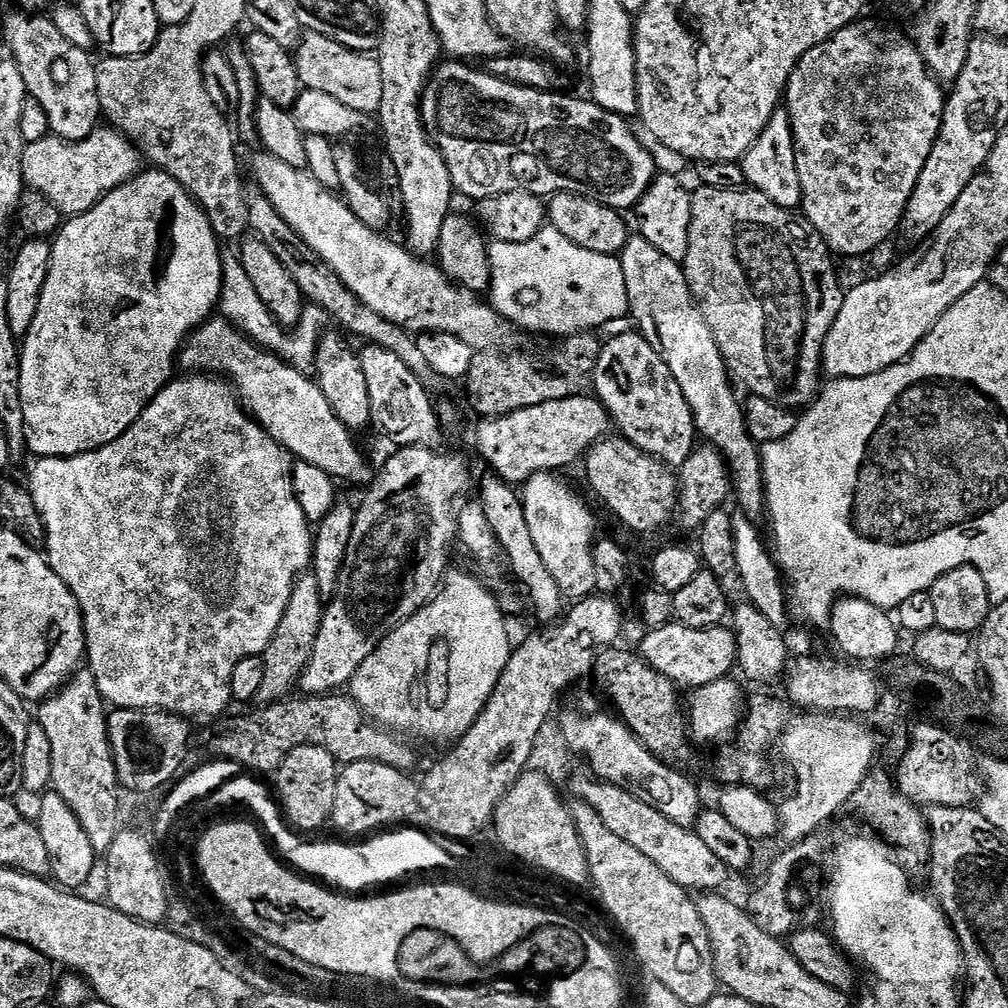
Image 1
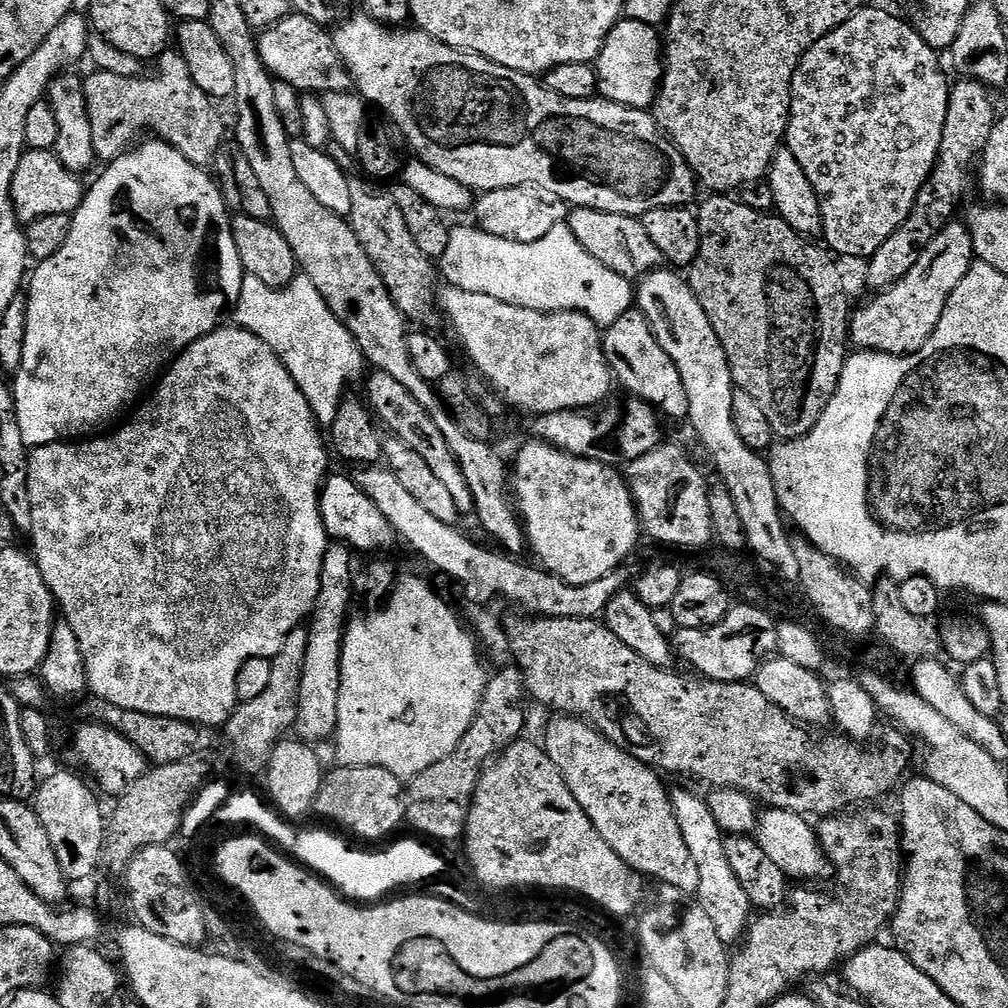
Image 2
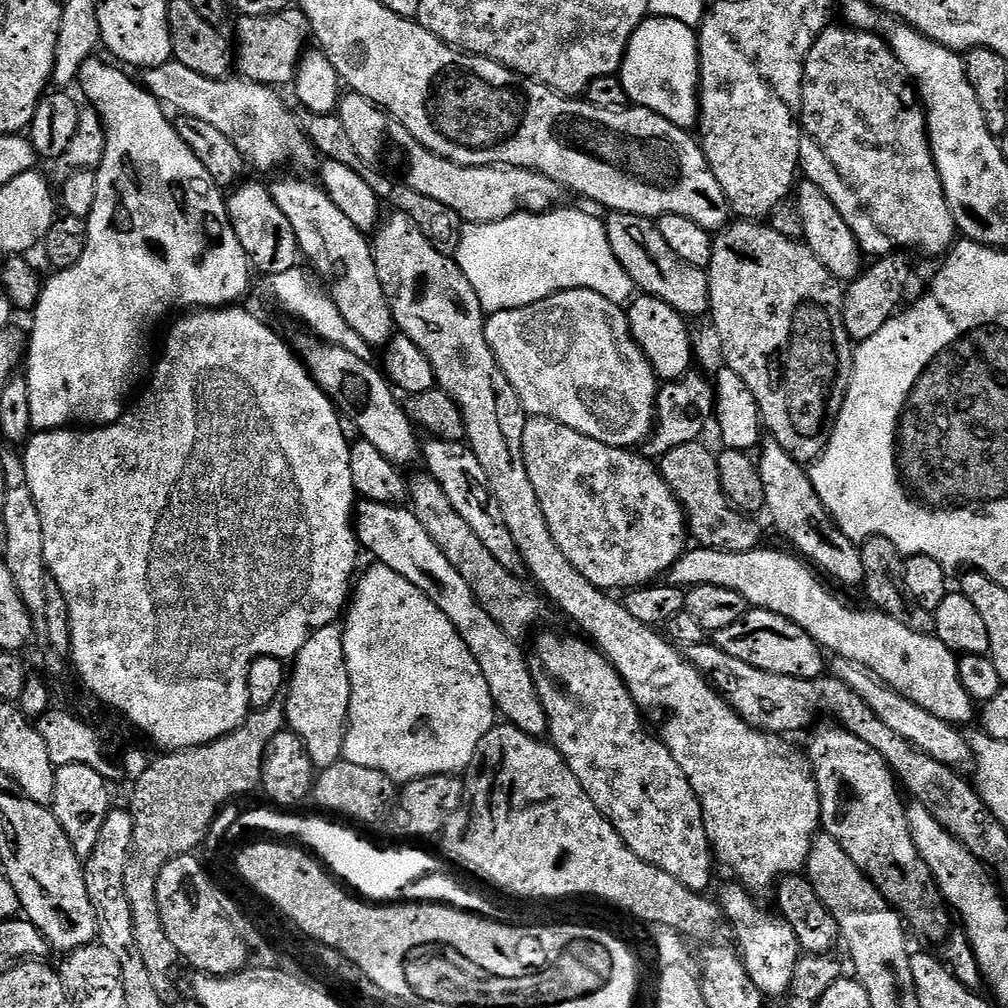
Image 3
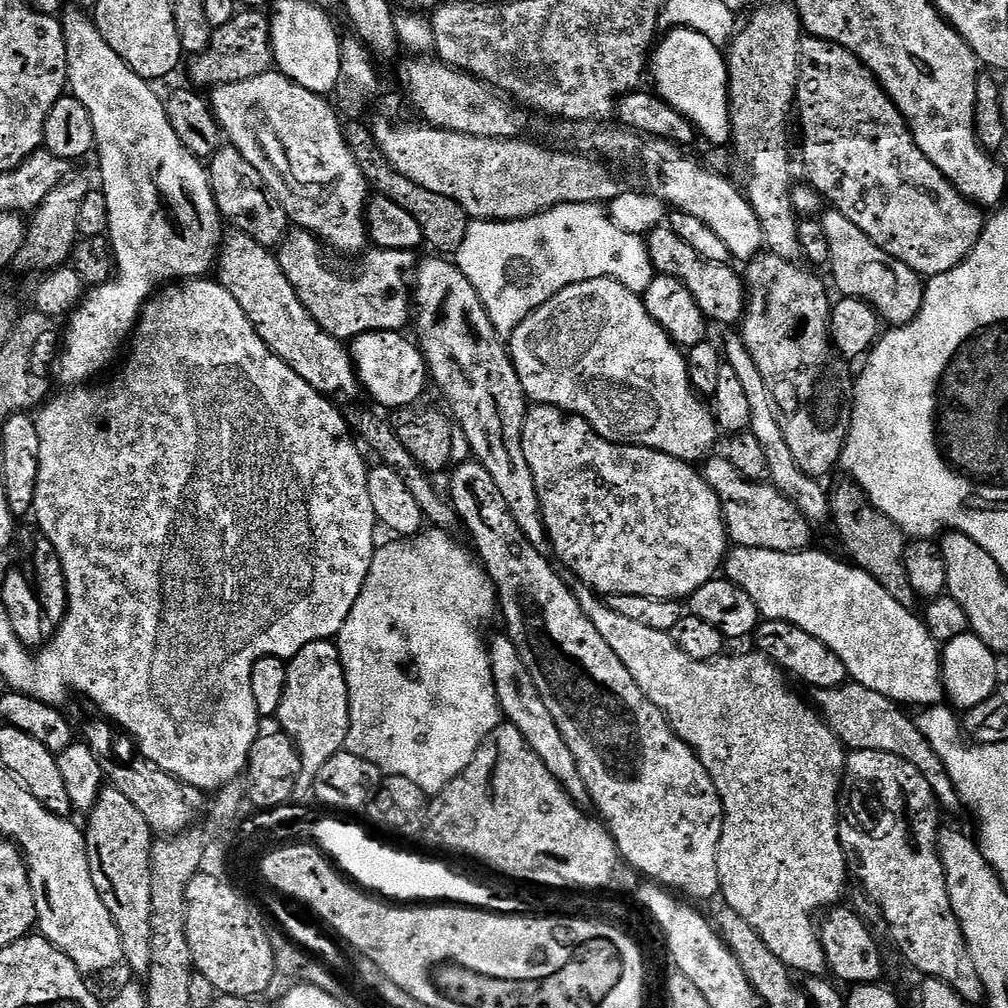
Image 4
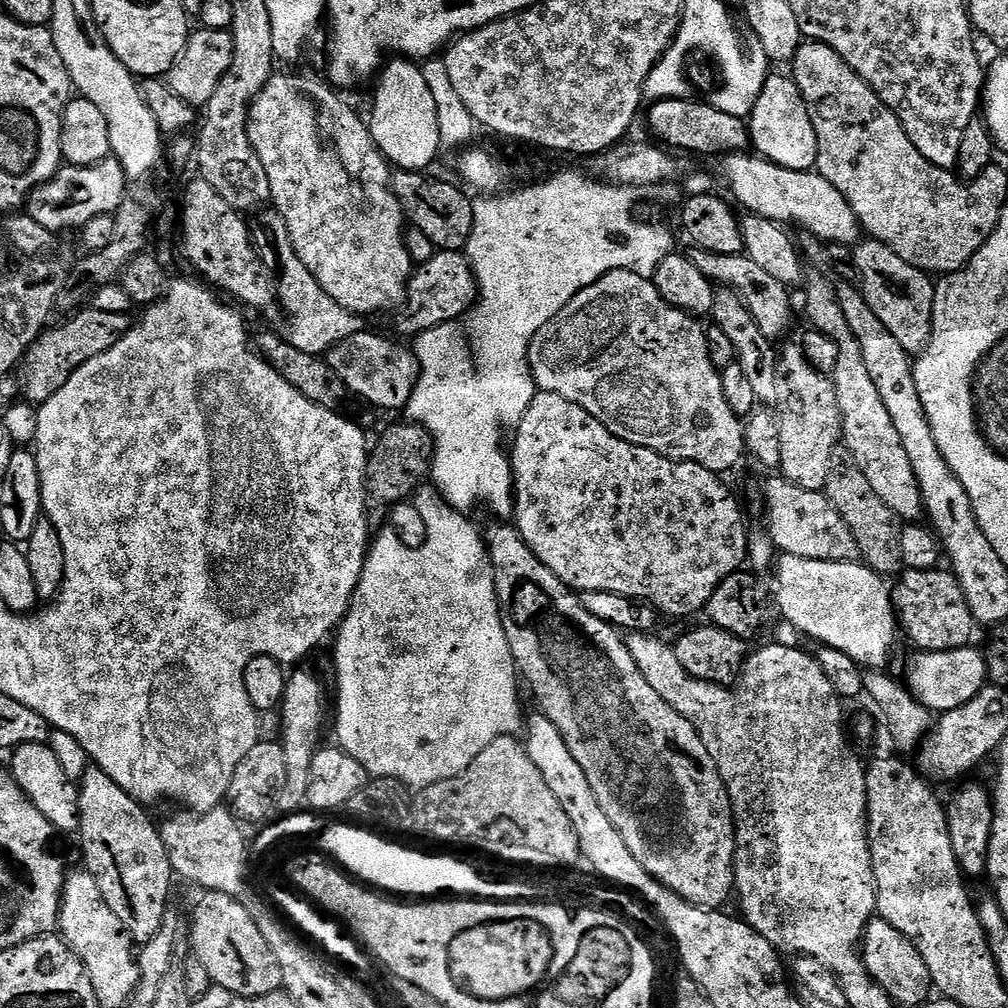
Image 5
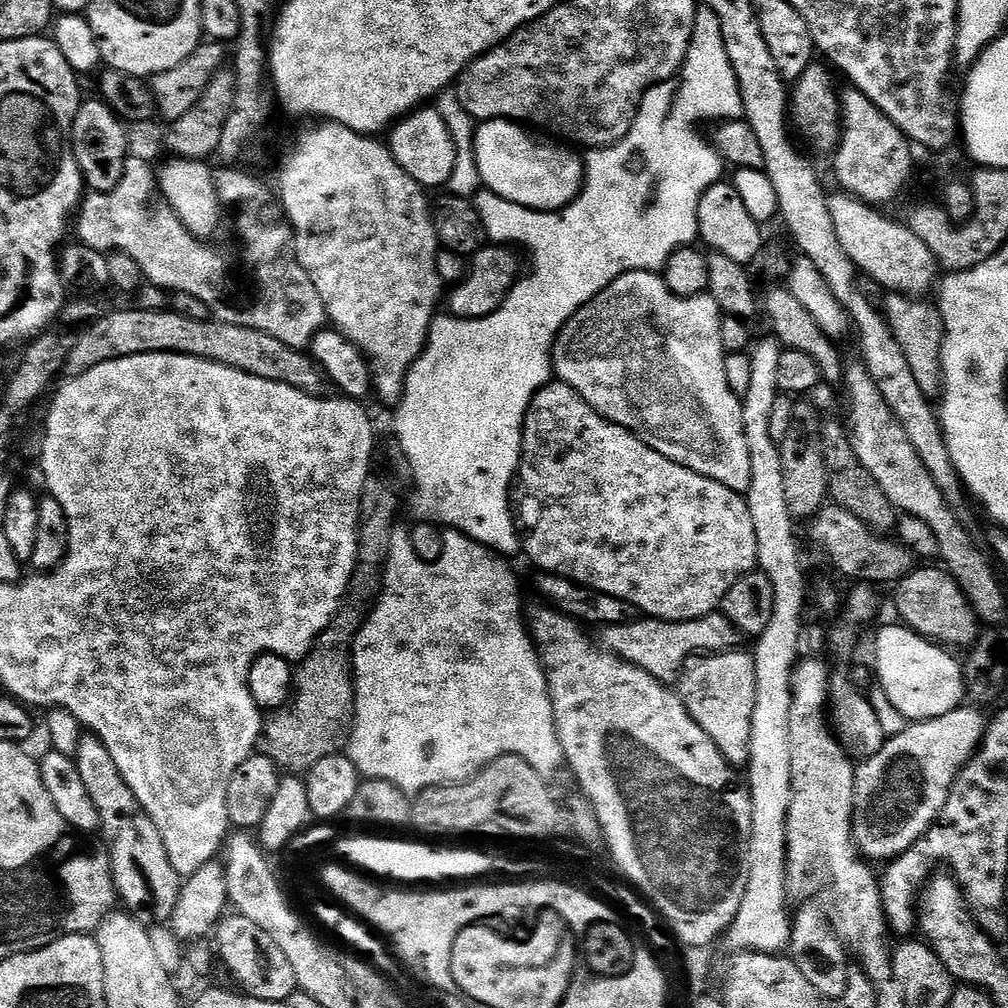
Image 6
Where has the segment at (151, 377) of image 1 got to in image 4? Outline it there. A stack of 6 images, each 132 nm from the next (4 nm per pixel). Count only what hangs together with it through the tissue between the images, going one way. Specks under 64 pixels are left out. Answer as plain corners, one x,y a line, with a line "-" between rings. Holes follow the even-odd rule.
75,10
65,11
62,16
64,25
64,41
66,42
66,66
68,67
68,88
71,95
78,98
78,102
82,102
82,106
86,106
86,110
90,110
90,122
94,122
94,134
96,135
95,151
100,152
100,180
104,183
102,187
102,195
106,202
106,210
108,211
108,226
106,235
109,244
112,246
112,254
114,257
114,279
111,282
95,285
80,301
78,307
71,313
72,321
68,324
68,333
65,331
62,336
62,351
58,356
58,376
60,372
60,380
64,386
84,386
92,380
116,355
120,352
120,347
129,343
130,337
135,333
136,325
139,321
140,314
144,310
145,304
152,299
154,293
161,286
167,286
173,282
183,282
185,280
195,280
204,278
213,271
214,265
218,260
220,251
220,241
222,239
222,231
220,232
220,224
222,225
222,217
216,199
212,193
212,187
208,181
208,169
194,154
190,154
190,150
186,150
186,146
182,146
182,142
178,142
178,134
174,134
174,126
170,126
170,118
164,109
164,100
155,92
153,85
149,81
143,80
138,74
134,74
134,70
130,70
130,66
126,66
126,62
122,62
122,58
118,58
118,54
114,54
114,50
110,50
110,42
106,42
106,38
102,38
102,34
98,30
95,19
91,15
85,14
83,11
-
100,315
104,315
104,321
101,324
92,324
92,320
96,320

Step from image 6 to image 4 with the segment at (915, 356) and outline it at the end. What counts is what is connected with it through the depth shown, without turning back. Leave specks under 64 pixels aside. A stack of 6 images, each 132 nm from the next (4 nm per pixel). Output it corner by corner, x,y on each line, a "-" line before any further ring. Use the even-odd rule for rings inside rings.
835,210
825,211
819,223
825,232
829,246
828,264
832,268
832,280
839,295
854,300
865,300
873,313
888,323
888,326
908,324
922,310
924,285
919,272
915,272
906,262
898,262
886,250
882,250
862,230
854,226
846,216

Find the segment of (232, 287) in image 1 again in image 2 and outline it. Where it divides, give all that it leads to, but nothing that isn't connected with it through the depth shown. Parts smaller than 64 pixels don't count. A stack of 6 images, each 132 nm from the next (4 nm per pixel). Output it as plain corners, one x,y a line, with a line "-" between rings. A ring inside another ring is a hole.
299,273
286,287
274,288
245,275
242,294
232,318
237,327
262,338
280,356
310,402
317,423
332,425
338,418
341,402
346,398
347,384
361,375
362,378
368,363
357,340
330,310
309,276

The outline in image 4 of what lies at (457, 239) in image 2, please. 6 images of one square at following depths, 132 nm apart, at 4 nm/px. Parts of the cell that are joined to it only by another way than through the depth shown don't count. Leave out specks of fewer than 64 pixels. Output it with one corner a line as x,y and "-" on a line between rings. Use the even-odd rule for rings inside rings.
559,204
553,208
547,208
545,212
539,212
537,216
528,216
524,220
472,220
466,230
466,238
462,242
462,246
457,248
454,253
454,263
457,268
462,270
462,274
466,274
466,278
474,286
474,290
478,290
482,302
488,308
490,322
496,328
496,331
501,334
513,332
531,312
538,310
538,306
550,302
550,298
554,298
556,294
566,290
566,286
574,286
578,282
586,282
594,278
606,278
608,276
611,280
622,282
622,286
626,286
631,292
642,294
650,286
654,275
647,243
639,236
623,233
622,230
615,226
609,213
599,204

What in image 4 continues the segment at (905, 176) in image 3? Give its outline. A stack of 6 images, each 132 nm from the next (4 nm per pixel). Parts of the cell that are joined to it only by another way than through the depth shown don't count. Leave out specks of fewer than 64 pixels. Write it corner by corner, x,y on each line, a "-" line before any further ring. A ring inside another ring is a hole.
805,35
800,41
800,77
796,83
796,102
795,107
798,109
798,120
800,116
800,128
804,131
804,172
808,175
807,183
820,193
825,201
828,200
831,207
846,216
862,234
866,234
886,254
898,258
898,262
906,262
915,272
919,272
921,277
931,278
938,274
946,274
954,270
974,250
978,238
982,234
986,223
985,213
980,205
967,200
961,192
951,184
951,182
918,150
914,142
912,132
908,129
908,124
904,120
903,114
894,106
894,102
886,94
886,90
876,80
876,76
863,64
858,57
850,54
842,46
838,46
829,40
823,40
817,36

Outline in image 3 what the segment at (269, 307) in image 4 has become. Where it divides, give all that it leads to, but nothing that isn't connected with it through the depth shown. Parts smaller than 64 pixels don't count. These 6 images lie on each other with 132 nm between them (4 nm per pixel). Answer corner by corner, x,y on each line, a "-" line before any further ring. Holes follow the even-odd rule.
308,330
301,331
296,337
291,337
291,347
308,369
313,382
336,405
341,417
357,426
360,431
359,439
370,442
370,446
375,446
391,464
405,466
404,464
410,463
415,456
417,459
418,429
404,411
401,401
396,401
397,393
387,375
377,365
376,369
371,359
350,353
340,345
324,343

